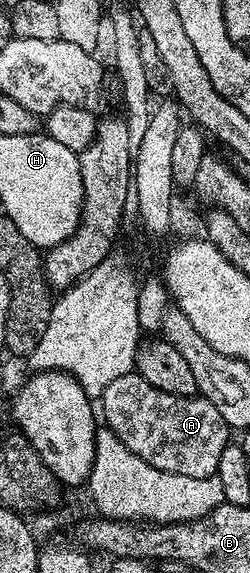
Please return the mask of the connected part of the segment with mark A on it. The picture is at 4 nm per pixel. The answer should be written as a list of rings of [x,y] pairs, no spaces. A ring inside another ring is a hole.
[[[130,371],[123,377],[113,379],[100,397],[100,416],[106,419],[105,427],[136,454],[136,458],[144,458],[148,466],[156,466],[156,470],[164,470],[172,474],[184,474],[184,478],[208,478],[217,476],[220,456],[224,454],[227,444],[232,440],[232,429],[224,422],[220,410],[212,406],[202,396],[177,396],[164,394],[164,390],[156,390],[152,382],[144,382],[137,371]]]

